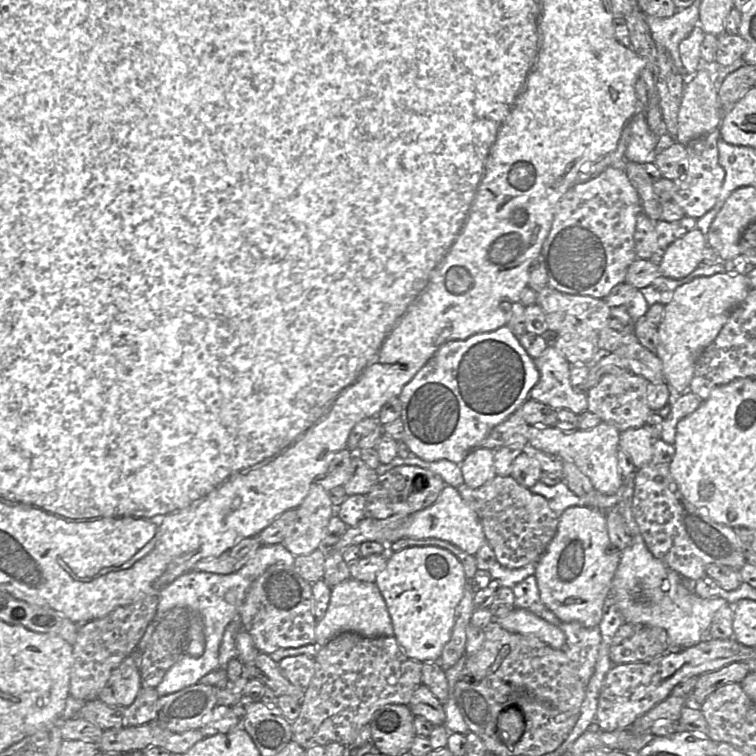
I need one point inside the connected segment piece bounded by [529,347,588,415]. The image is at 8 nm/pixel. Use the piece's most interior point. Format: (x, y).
(554, 389)

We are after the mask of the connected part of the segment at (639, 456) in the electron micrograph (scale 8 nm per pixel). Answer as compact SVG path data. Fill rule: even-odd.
M631 428L619 433L619 449L630 455L636 470L648 465L652 459L653 440L644 429Z

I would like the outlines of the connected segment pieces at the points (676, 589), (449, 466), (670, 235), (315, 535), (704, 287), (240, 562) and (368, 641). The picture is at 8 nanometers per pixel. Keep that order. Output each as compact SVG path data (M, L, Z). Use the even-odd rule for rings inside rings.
M636 472L631 473L616 493L621 500L614 508L617 508L624 519L630 545L622 551L609 597L613 598L625 623L662 628L667 634L669 652L681 651L708 638L714 615L728 603L721 596L709 599L698 597L694 593L697 581L687 581L649 552L632 512L635 474Z
M414 455L409 458L396 457L389 464L381 464L375 469L378 476L385 474L389 470L399 466L417 466L429 470L439 475L444 483L453 488L458 488L464 483L460 465L448 460L438 460L433 462L424 461Z
M684 216L682 219L666 222L659 220L654 224L656 242L651 257L648 259L654 264L660 265L667 248L687 232L696 228L697 219Z
M314 482L296 511L297 517L282 544L294 556L310 554L322 548L326 528L336 508L328 491Z
M728 273L695 278L674 291L673 298L664 307L662 320L657 327L656 355L662 362L668 387L680 394L690 391L689 385L699 356L717 337L731 311L746 298L749 291L745 274Z
M258 537L244 538L221 555L199 561L192 570L223 575L234 573L241 569L261 546Z
M343 632L325 646L318 647L315 672L301 701L301 710L291 724L292 741L303 749L338 742L349 746L360 730L368 725L374 713L385 705L409 705L414 691L422 684L423 663L405 655L395 636L368 638L353 632Z

